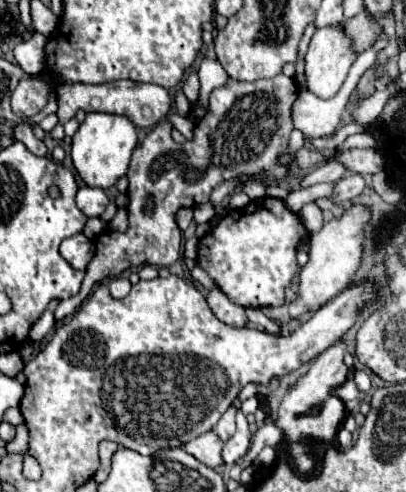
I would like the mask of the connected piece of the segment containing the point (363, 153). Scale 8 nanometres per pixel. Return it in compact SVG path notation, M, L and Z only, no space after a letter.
M353 149L349 153L343 153L339 157L331 157L329 161L341 161L347 165L347 169L355 171L355 173L379 173L383 171L383 155L379 151L373 151L373 149Z

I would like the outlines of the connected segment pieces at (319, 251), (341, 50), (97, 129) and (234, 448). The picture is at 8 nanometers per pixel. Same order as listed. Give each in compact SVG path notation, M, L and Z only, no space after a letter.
M351 205L341 217L327 221L319 233L311 235L309 263L299 273L299 295L297 301L285 303L281 307L265 307L261 309L269 319L277 323L289 323L291 319L301 317L307 311L317 311L321 305L339 295L353 279L353 275L361 267L361 257L365 251L365 227L371 221L371 209L365 205Z
M335 25L335 27L321 27L315 31L311 43L309 43L309 51L305 55L305 75L307 75L307 89L311 93L315 93L317 97L321 99L329 99L333 97L347 73L349 73L349 67L353 65L353 61L357 59L357 51L353 51L353 41L351 37L343 31L343 25Z
M89 113L87 119L81 123L79 131L73 135L73 145L71 145L73 167L87 187L109 189L117 183L119 177L127 173L135 145L137 145L137 129L127 117Z
M237 411L237 433L225 443L223 449L225 465L233 465L237 459L241 459L247 453L249 443L251 443L251 431L249 431L247 417L241 411Z

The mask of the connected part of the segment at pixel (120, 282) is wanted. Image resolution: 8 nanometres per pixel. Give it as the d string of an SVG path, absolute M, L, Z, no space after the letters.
M117 277L117 279L111 279L111 281L109 281L109 289L111 289L111 295L113 295L115 299L123 299L125 295L129 295L131 283L129 283L129 279Z

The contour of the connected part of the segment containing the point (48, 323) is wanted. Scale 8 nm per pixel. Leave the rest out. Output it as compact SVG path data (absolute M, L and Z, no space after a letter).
M57 299L52 300L47 309L45 309L45 313L43 313L43 315L35 321L35 325L31 327L29 337L31 337L33 341L43 341L43 339L51 333L51 329L55 327L55 321L53 321L53 311L55 311L57 303L59 303Z

